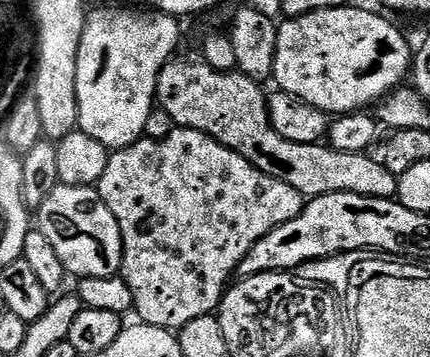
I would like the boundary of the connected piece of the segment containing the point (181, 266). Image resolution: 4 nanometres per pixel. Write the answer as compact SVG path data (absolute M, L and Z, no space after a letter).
M175 127L163 139L148 139L142 137L128 147L119 150L112 150L109 157L109 165L105 165L105 173L101 173L101 181L97 184L97 190L101 201L109 205L109 213L117 217L117 225L121 229L123 238L123 269L121 278L129 285L129 293L133 293L134 314L139 314L144 324L148 327L160 327L172 333L178 332L189 321L197 321L197 317L205 317L212 314L218 308L220 301L223 299L223 292L227 290L232 282L231 274L234 276L238 272L241 261L277 225L285 221L293 221L302 213L305 206L305 197L293 185L285 185L285 181L269 177L261 169L257 169L245 157L238 155L233 149L221 145L213 137L209 137L200 131L194 131L188 127Z

